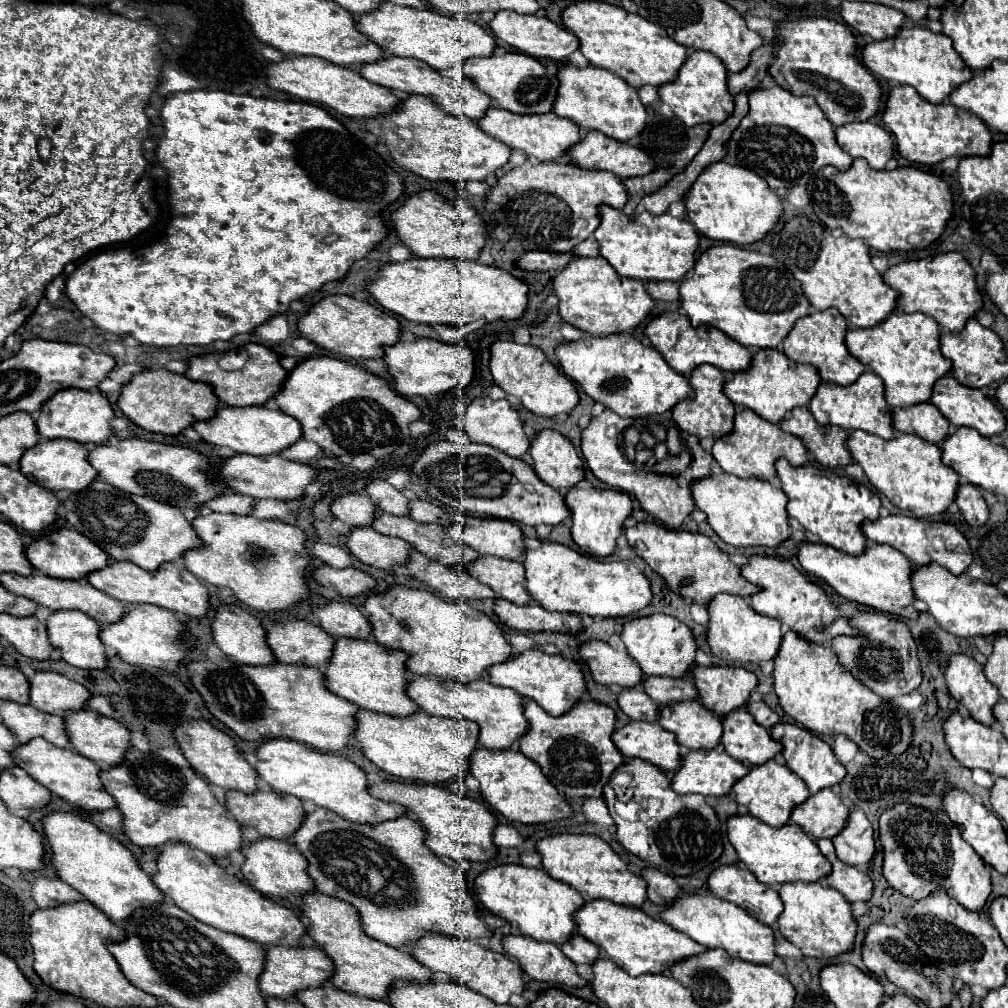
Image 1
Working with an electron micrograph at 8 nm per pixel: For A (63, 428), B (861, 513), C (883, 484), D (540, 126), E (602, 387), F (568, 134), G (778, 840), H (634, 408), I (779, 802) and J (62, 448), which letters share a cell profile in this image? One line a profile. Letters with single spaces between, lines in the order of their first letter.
A
B
C
D F
E H
G
I
J

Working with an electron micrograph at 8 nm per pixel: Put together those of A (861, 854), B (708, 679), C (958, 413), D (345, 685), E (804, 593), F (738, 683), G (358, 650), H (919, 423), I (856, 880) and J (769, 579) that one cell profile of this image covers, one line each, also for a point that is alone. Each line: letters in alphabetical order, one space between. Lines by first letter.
A
B F
C
D G
E J
H
I

